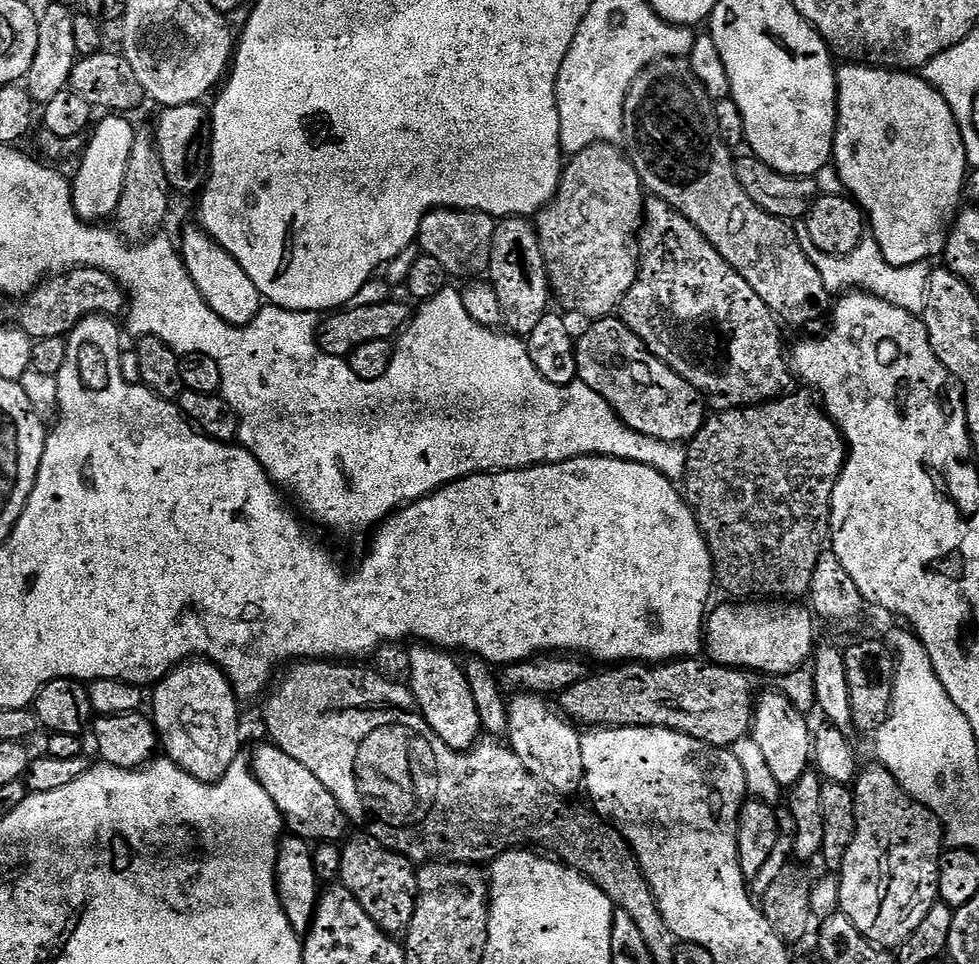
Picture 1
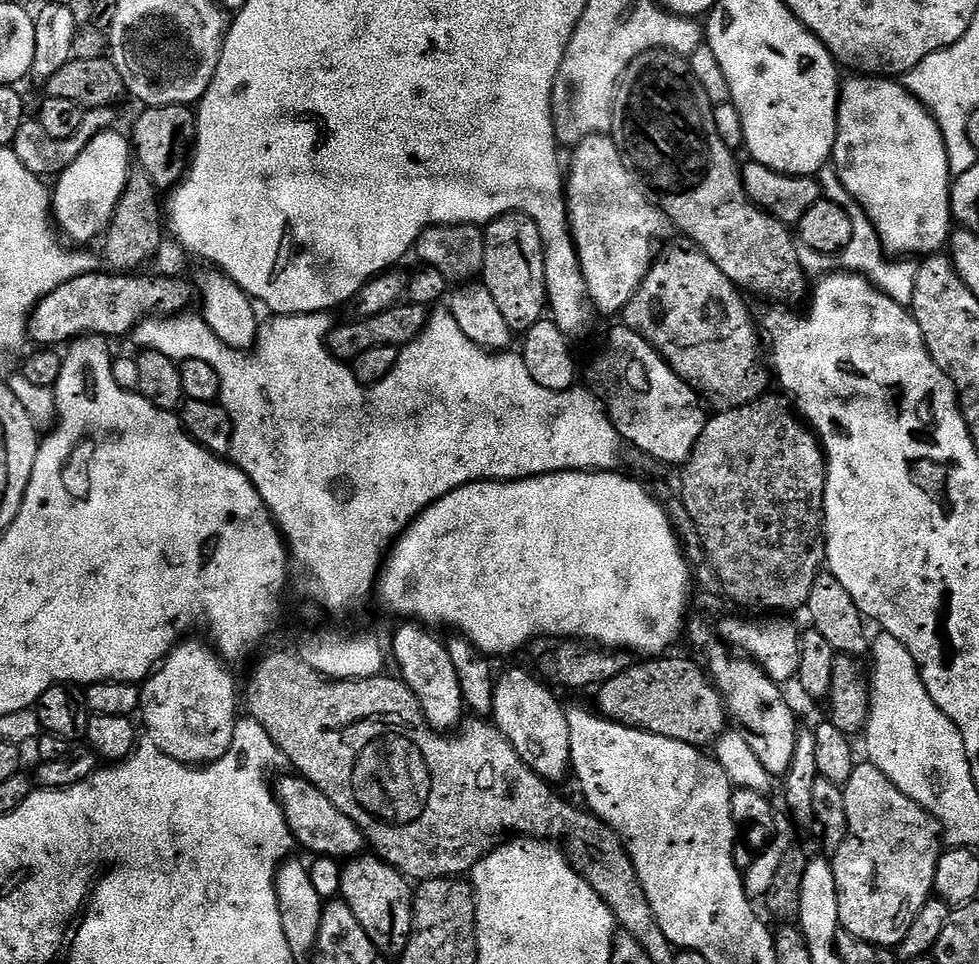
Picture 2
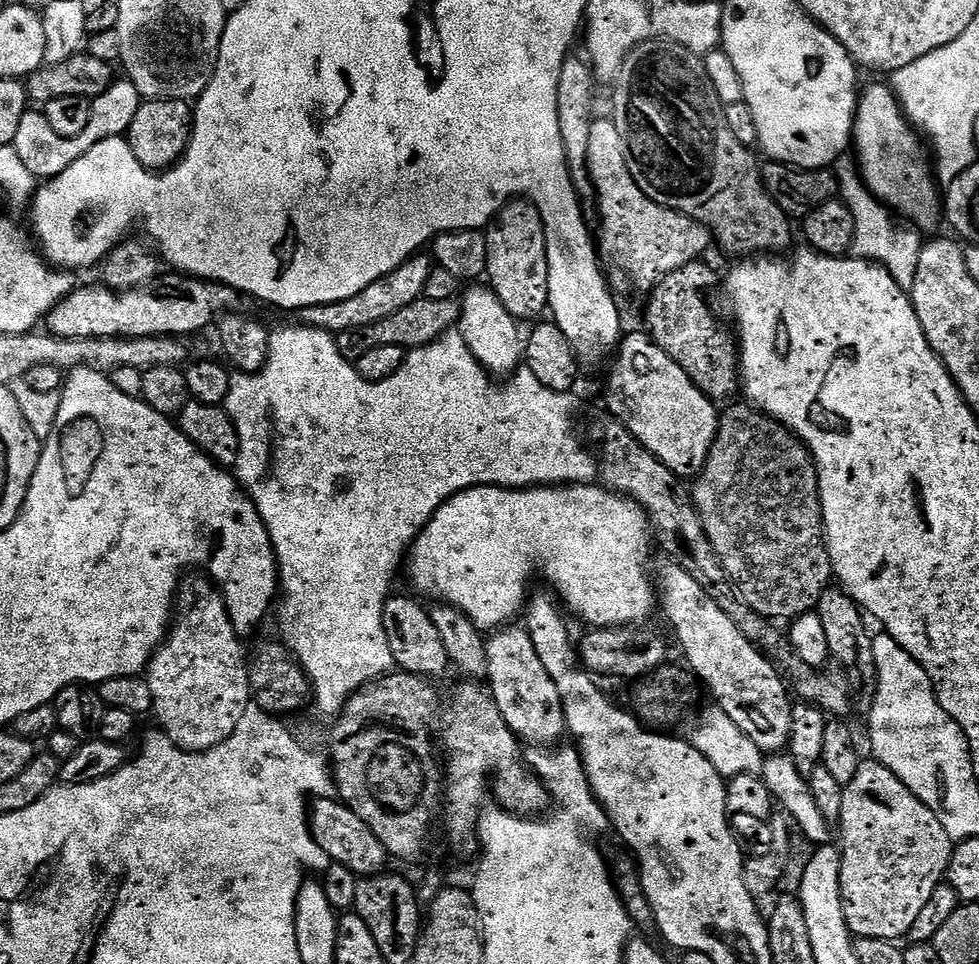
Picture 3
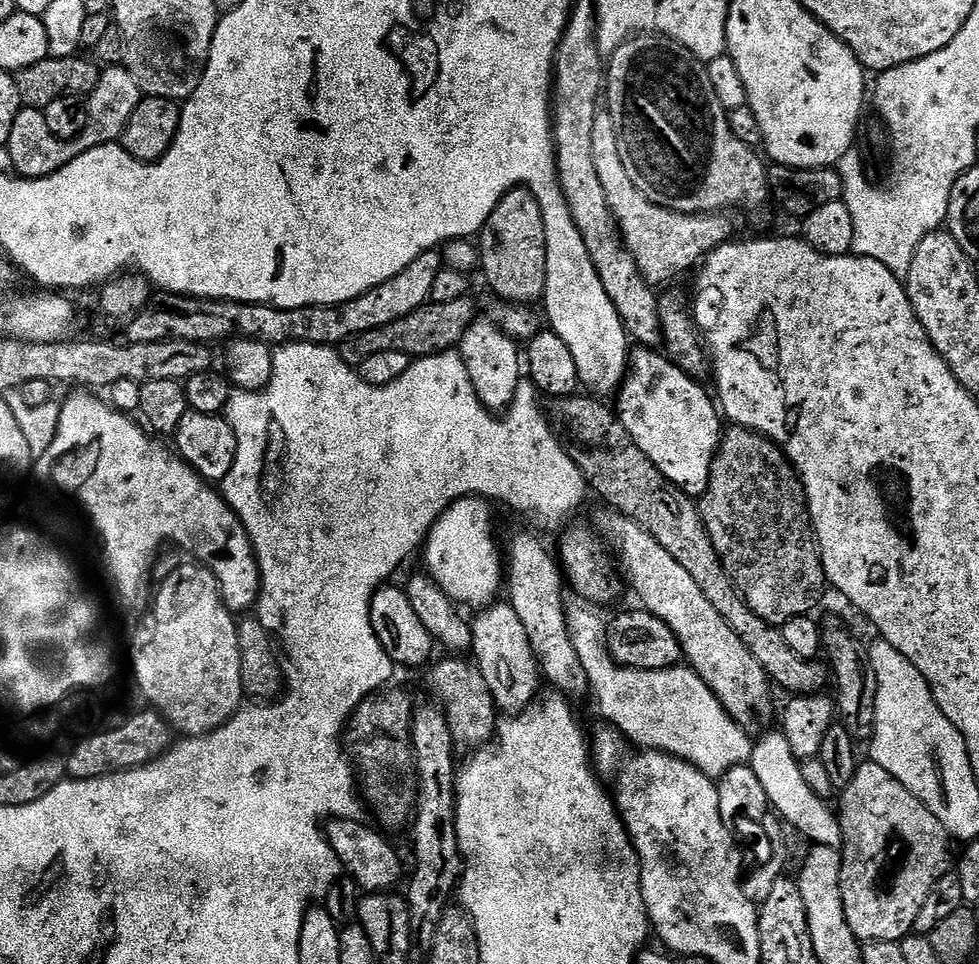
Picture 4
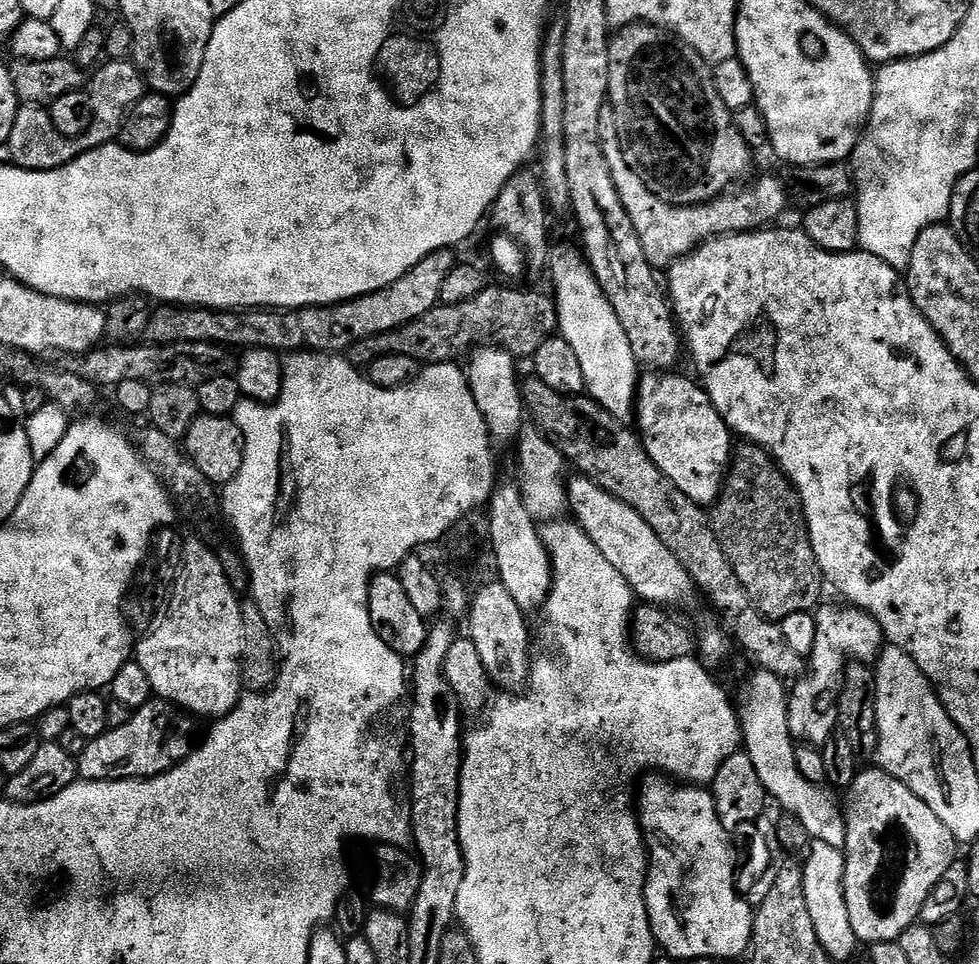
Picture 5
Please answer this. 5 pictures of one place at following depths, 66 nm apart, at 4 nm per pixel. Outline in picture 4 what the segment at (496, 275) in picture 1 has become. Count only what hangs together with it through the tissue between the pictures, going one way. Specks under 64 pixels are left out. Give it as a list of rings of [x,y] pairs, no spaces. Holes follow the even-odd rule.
[[[512,188],[506,193],[505,196],[500,200],[500,205],[497,206],[494,211],[490,214],[490,218],[484,224],[482,231],[478,236],[478,247],[479,247],[479,267],[483,270],[484,276],[488,279],[488,284],[497,292],[496,296],[501,301],[508,301],[511,304],[518,305],[535,305],[537,302],[543,301],[544,299],[544,287],[546,286],[546,226],[544,225],[544,219],[542,218],[542,210],[538,206],[538,198],[534,198],[534,194],[529,188]]]

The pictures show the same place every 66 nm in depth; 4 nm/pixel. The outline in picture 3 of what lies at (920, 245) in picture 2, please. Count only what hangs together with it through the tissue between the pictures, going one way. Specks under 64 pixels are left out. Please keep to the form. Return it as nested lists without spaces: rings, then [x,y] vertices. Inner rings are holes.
[[[887,83],[876,84],[859,93],[856,101],[856,121],[852,127],[854,159],[860,176],[872,195],[893,213],[905,216],[921,233],[927,234],[942,220],[942,200],[936,197],[937,181],[931,163],[920,160],[920,140],[908,122],[896,93]]]

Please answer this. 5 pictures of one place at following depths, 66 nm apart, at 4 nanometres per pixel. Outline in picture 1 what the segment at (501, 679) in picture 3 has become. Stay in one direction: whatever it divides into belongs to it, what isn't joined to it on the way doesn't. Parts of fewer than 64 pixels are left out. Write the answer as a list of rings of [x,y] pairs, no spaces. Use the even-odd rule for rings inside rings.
[[[513,695],[507,701],[506,744],[539,784],[561,798],[568,798],[571,792],[579,793],[584,782],[581,733],[547,702],[543,695]]]

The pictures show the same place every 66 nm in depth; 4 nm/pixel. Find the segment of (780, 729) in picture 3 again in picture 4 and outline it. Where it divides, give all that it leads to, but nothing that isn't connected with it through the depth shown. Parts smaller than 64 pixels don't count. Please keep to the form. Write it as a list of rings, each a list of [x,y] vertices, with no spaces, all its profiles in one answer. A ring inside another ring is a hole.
[[[604,511],[608,512],[597,514],[595,527],[605,541],[608,539],[616,547],[616,556],[620,559],[621,566],[628,571],[628,580],[632,583],[637,598],[641,600],[639,603],[650,614],[660,618],[674,632],[681,644],[683,659],[687,667],[693,668],[702,678],[702,682],[706,682],[706,686],[712,688],[712,693],[718,698],[718,702],[722,702],[722,706],[730,714],[732,721],[739,724],[745,733],[767,733],[773,727],[772,692],[774,693],[774,685],[769,680],[766,670],[758,662],[758,658],[754,658],[754,654],[746,650],[746,642],[742,642],[742,638],[738,638],[734,630],[730,630],[730,622],[726,622],[726,618],[722,618],[722,614],[718,614],[718,610],[710,606],[706,594],[698,590],[694,578],[690,578],[690,573],[678,562],[674,562],[674,554],[670,554],[670,550],[666,550],[666,546],[662,546],[662,542],[658,542],[654,534],[647,532],[641,524],[631,520],[623,512]]]

